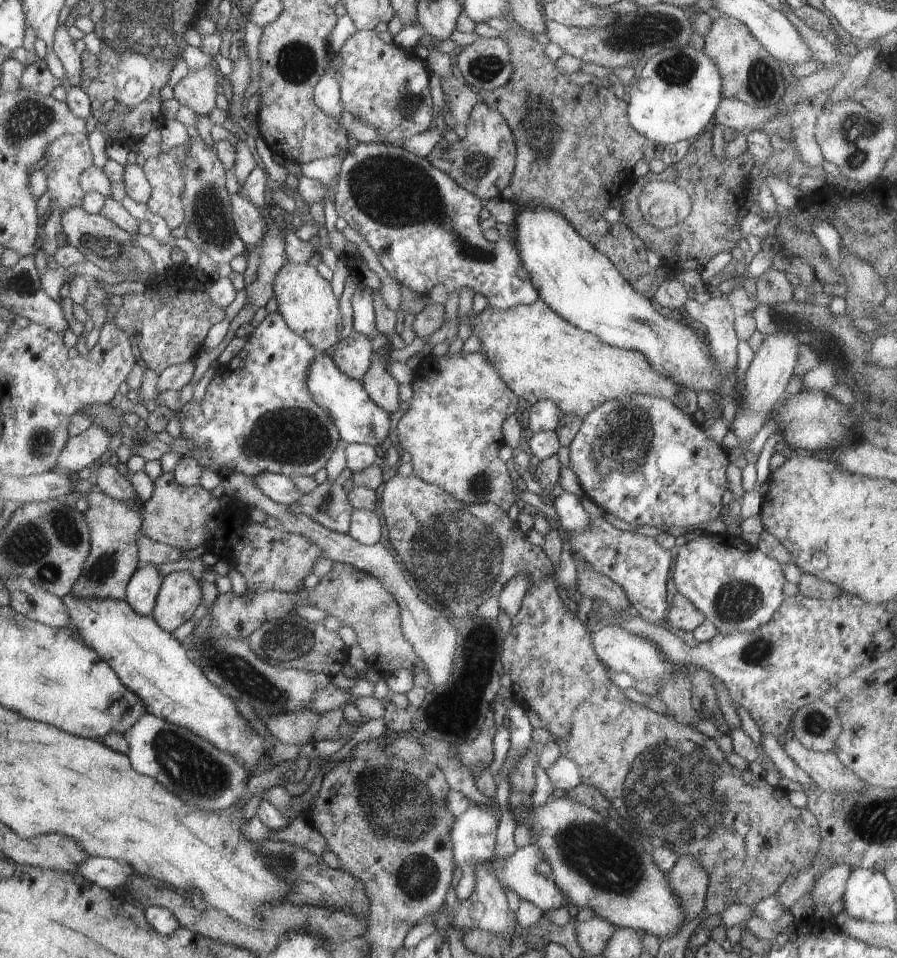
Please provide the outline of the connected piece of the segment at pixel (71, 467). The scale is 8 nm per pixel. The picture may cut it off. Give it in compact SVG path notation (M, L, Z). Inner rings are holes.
M92 423L87 430L68 439L54 472L69 476L84 467L90 467L108 450L111 437L101 424Z

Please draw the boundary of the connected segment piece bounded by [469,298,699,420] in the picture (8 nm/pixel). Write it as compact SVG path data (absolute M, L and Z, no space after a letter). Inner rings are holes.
M540 298L532 304L518 305L505 311L487 305L478 316L471 310L469 319L473 334L479 337L480 349L485 350L487 359L491 360L510 390L522 400L528 400L530 405L538 401L550 401L561 410L562 416L574 414L581 420L601 404L612 399L623 400L633 394L652 395L669 400L690 416L699 408L698 393L694 389L675 383L668 375L654 370L642 353L610 346L595 334L576 328Z

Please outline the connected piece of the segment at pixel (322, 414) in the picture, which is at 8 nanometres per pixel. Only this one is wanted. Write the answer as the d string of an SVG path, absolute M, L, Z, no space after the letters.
M278 311L268 313L264 320L251 332L242 350L228 363L221 366L220 371L209 382L202 400L198 403L194 403L192 400L189 404L182 406L181 410L176 413L176 417L181 422L180 437L188 439L195 446L194 458L201 464L202 468L212 469L216 472L218 469L232 469L233 471L241 472L247 477L253 477L263 472L288 476L313 476L315 472L324 467L335 448L342 444L342 440L328 413L312 400L307 387L309 364L317 354L316 349L304 337L298 336L291 328L288 328L286 321Z

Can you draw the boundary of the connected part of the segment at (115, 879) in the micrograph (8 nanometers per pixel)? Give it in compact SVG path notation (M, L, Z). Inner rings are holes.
M90 856L77 868L77 873L98 884L100 888L109 888L110 891L128 884L128 880L136 874L129 862Z

